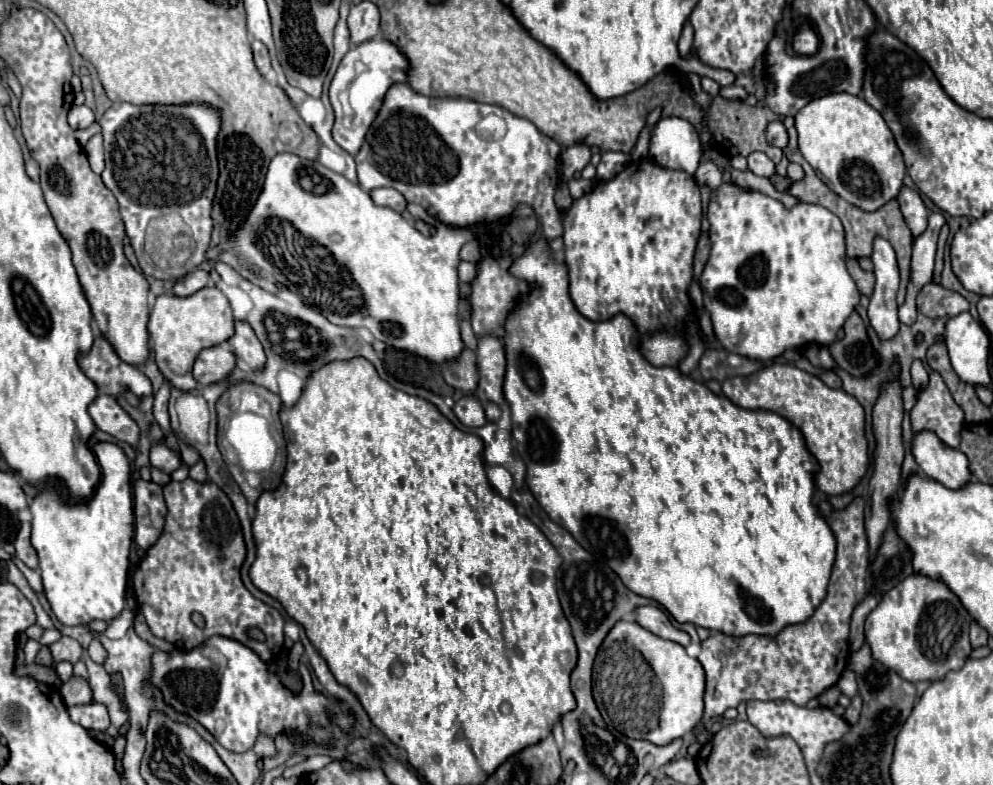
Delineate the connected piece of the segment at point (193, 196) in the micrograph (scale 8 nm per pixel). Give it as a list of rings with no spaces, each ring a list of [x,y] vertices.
[[[115,103],[101,117],[101,133],[105,139],[105,171],[103,183],[117,197],[121,217],[125,223],[125,233],[145,233],[151,219],[159,217],[167,207],[167,213],[179,213],[193,231],[195,251],[187,261],[187,273],[197,267],[205,259],[205,251],[211,239],[211,199],[215,195],[215,179],[219,175],[217,169],[217,153],[215,139],[219,133],[219,111],[207,105],[131,105],[131,103]]]

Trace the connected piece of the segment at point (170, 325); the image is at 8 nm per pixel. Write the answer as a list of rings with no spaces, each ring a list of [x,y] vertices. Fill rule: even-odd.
[[[203,287],[191,297],[161,295],[149,317],[149,337],[155,351],[155,361],[163,377],[181,391],[193,391],[199,383],[193,377],[193,363],[199,351],[225,343],[235,333],[235,317],[227,297],[217,287]]]

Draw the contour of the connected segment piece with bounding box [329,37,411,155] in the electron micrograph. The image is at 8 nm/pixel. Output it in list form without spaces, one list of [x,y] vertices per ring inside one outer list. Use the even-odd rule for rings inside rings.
[[[379,37],[363,41],[347,51],[343,61],[337,67],[337,73],[329,85],[329,99],[335,109],[335,125],[333,125],[333,139],[351,155],[357,155],[363,139],[375,121],[383,99],[391,85],[395,83],[409,83],[409,59],[407,55],[391,41]]]

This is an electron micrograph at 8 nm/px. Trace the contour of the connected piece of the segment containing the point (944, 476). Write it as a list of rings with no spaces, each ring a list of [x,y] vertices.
[[[923,431],[913,437],[913,455],[921,471],[945,487],[959,489],[973,481],[969,459],[959,449],[951,449],[935,433]]]

